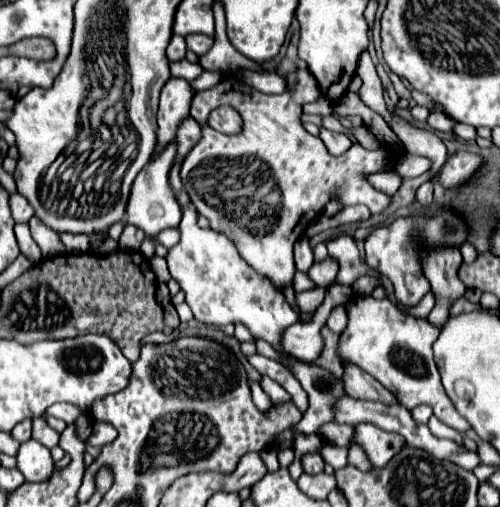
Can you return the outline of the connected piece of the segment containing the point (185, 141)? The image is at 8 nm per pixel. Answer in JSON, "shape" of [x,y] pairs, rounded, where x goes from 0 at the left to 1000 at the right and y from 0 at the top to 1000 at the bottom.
{"shape":[[[384,229],[368,233],[356,256],[356,272],[360,272],[360,300],[352,308],[352,323],[360,323],[368,316],[368,308],[376,304],[376,296],[384,296],[384,288],[400,276],[400,241],[392,241]]]}

